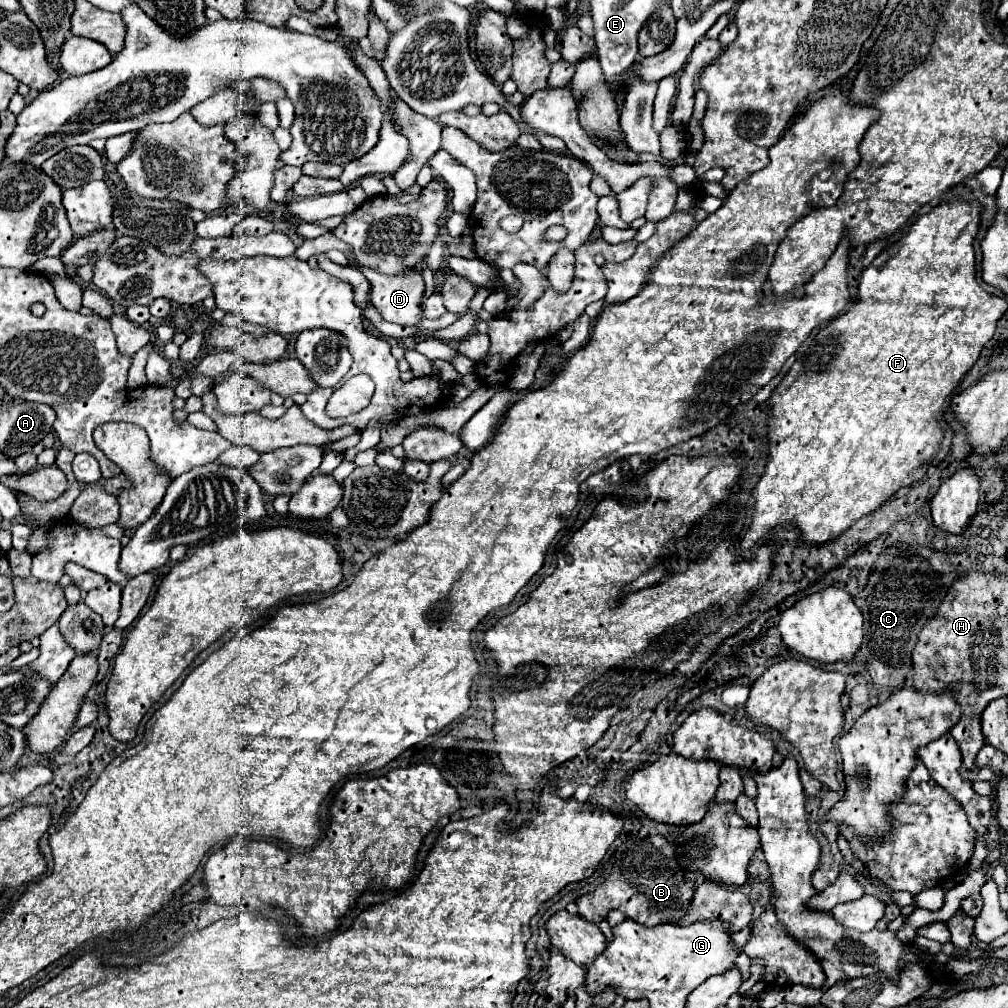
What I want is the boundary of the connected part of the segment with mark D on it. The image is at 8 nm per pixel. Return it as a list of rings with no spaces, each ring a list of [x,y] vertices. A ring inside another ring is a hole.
[[[417,274],[379,276],[381,288],[371,290],[371,304],[387,322],[401,326],[417,326],[423,320],[423,278]]]

